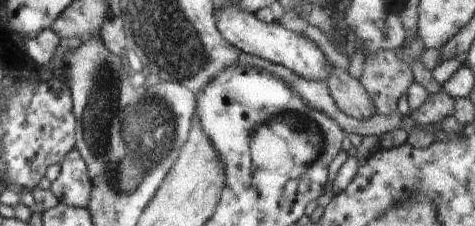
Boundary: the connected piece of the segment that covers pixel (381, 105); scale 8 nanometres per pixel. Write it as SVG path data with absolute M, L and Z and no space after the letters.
M387 49L367 55L360 83L370 94L376 112L387 116L397 112L397 101L413 81L411 66Z

